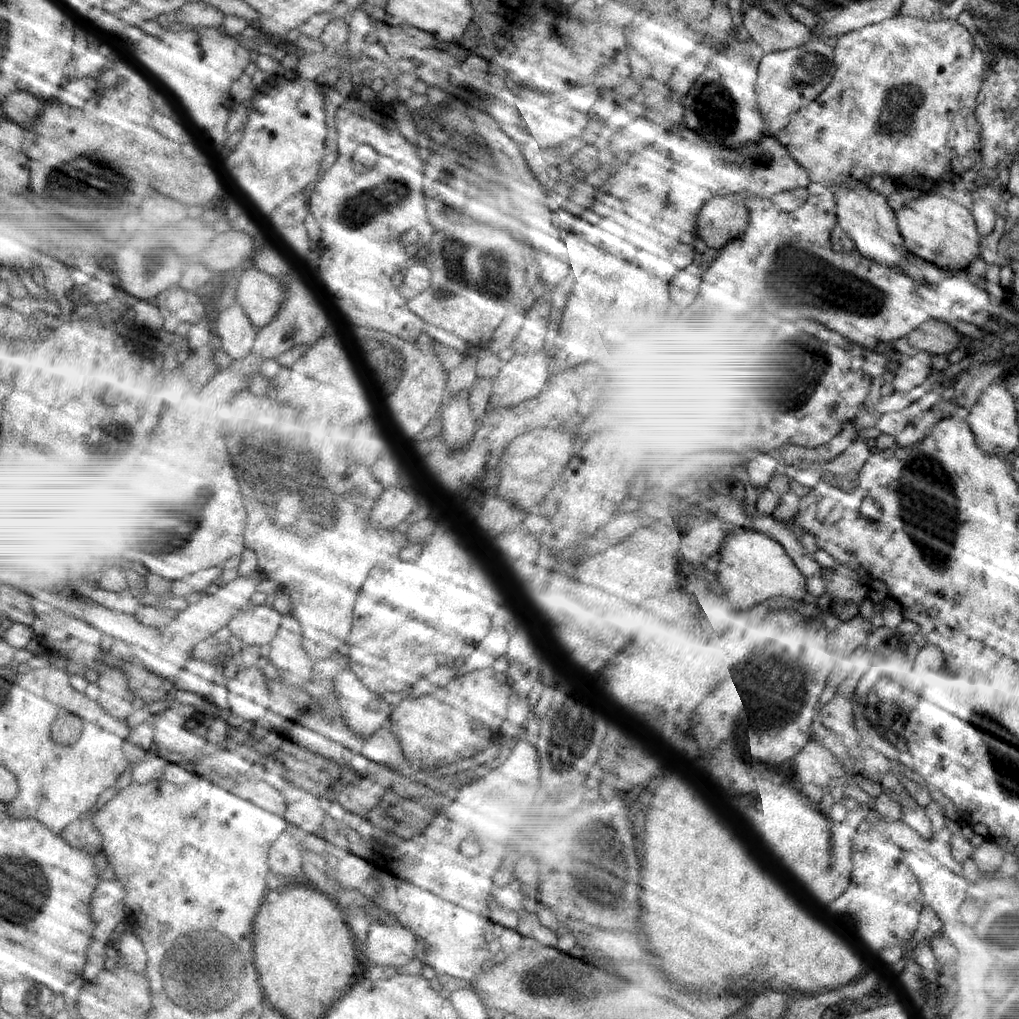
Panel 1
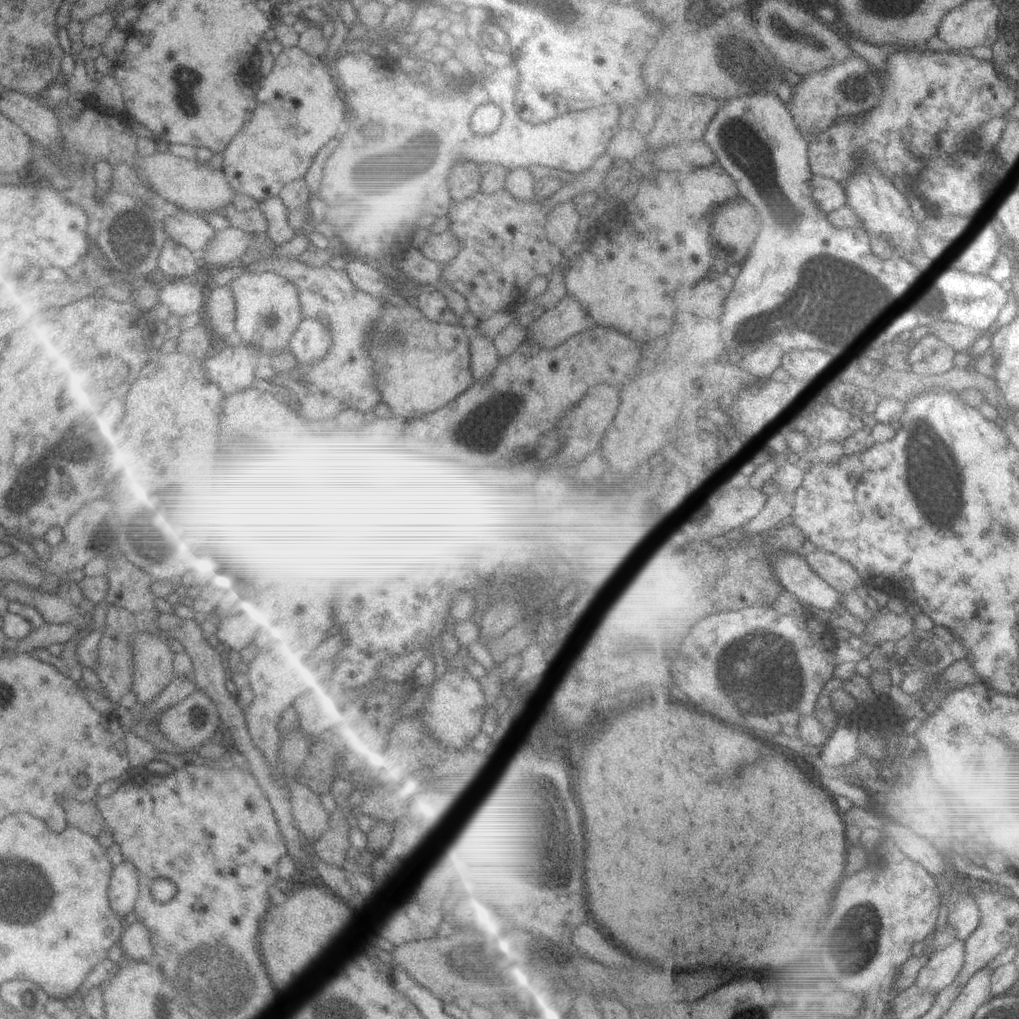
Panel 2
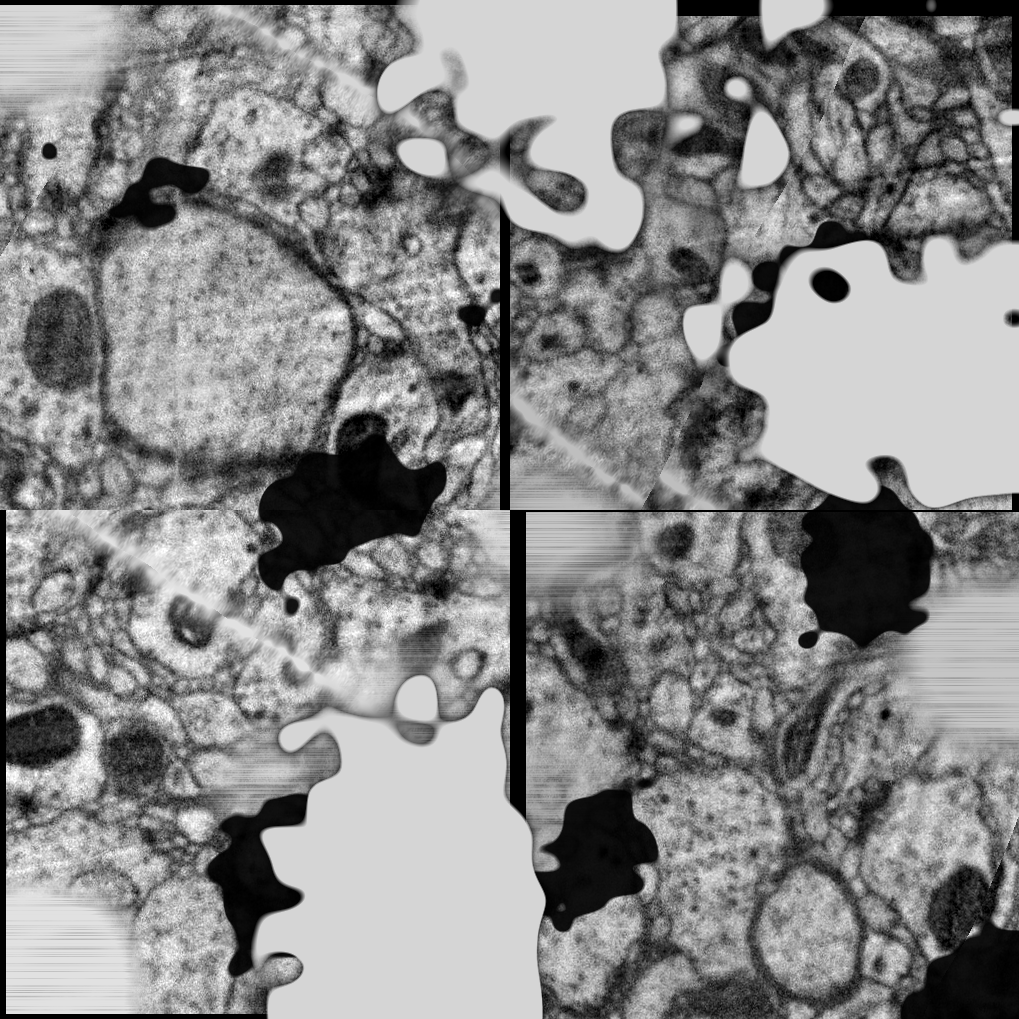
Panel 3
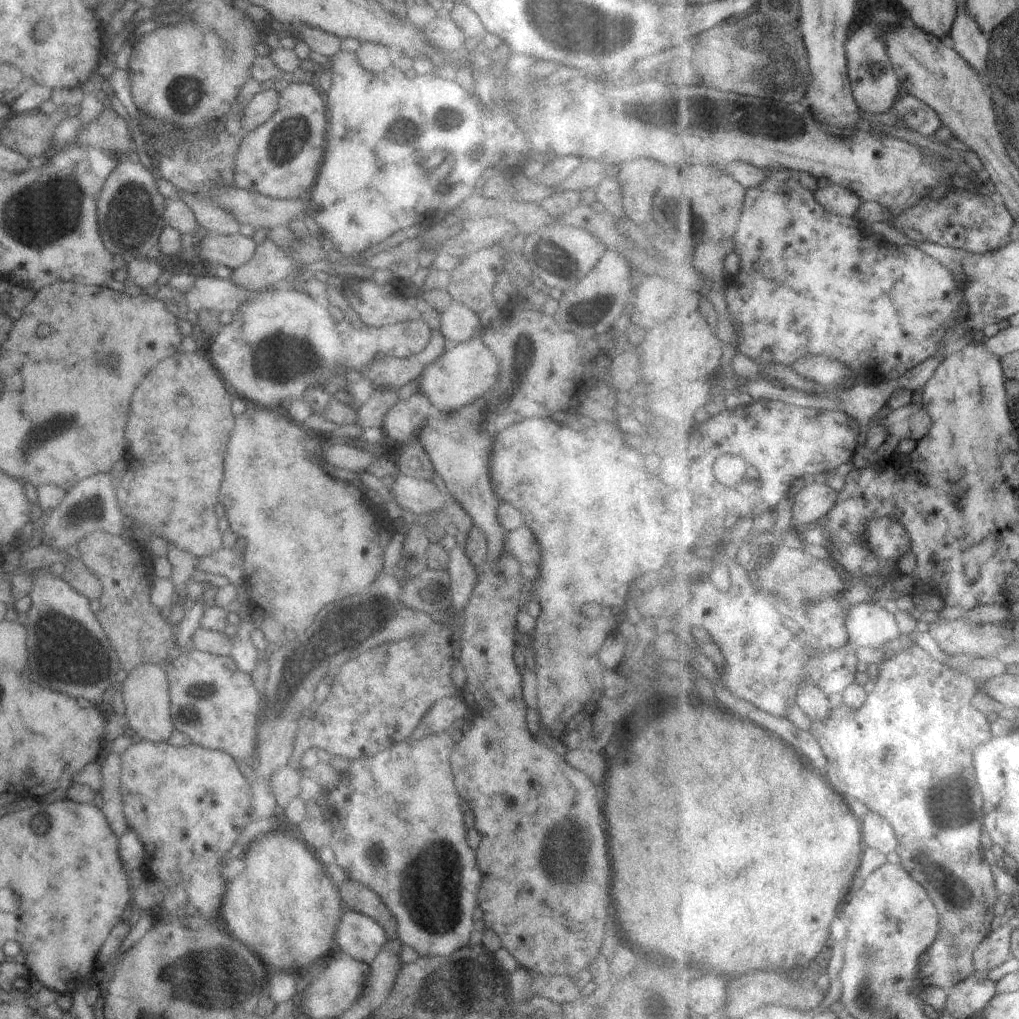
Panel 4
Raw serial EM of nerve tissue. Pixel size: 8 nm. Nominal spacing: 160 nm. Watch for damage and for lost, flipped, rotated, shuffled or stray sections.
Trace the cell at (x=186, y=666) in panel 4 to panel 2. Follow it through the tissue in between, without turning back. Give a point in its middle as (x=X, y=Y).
(x=185, y=725)

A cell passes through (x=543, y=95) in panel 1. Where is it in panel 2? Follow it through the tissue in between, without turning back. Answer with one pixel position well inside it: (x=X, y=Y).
(x=424, y=133)

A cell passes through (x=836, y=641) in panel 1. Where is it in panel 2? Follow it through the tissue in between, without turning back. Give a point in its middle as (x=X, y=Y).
(x=887, y=627)

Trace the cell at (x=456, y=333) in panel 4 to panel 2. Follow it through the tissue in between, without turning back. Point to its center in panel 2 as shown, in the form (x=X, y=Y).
(x=483, y=357)

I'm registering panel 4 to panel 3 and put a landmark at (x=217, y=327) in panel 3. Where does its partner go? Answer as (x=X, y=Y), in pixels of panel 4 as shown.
(x=722, y=841)

